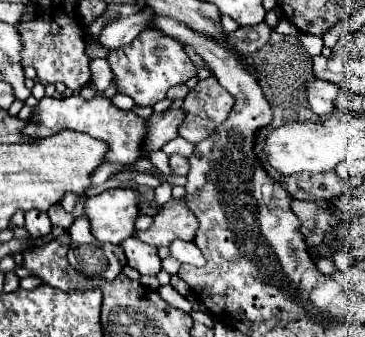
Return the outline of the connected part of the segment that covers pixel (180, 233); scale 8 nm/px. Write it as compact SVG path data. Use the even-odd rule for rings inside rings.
M181 197L165 203L153 215L153 225L147 231L143 231L143 235L141 231L137 231L135 237L145 241L147 245L161 247L169 245L173 239L193 241L195 233L197 233L197 219L193 217L193 211L189 211L185 197Z

